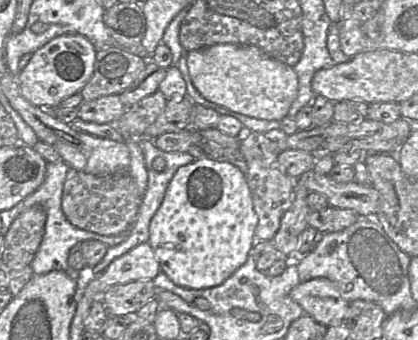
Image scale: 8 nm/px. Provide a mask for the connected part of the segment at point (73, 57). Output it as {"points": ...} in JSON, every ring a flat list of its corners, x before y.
{"points":[[63,34,33,53,27,66,17,76,23,98,34,106,47,110,55,109,64,99,80,93,94,71,97,51,85,36]]}

